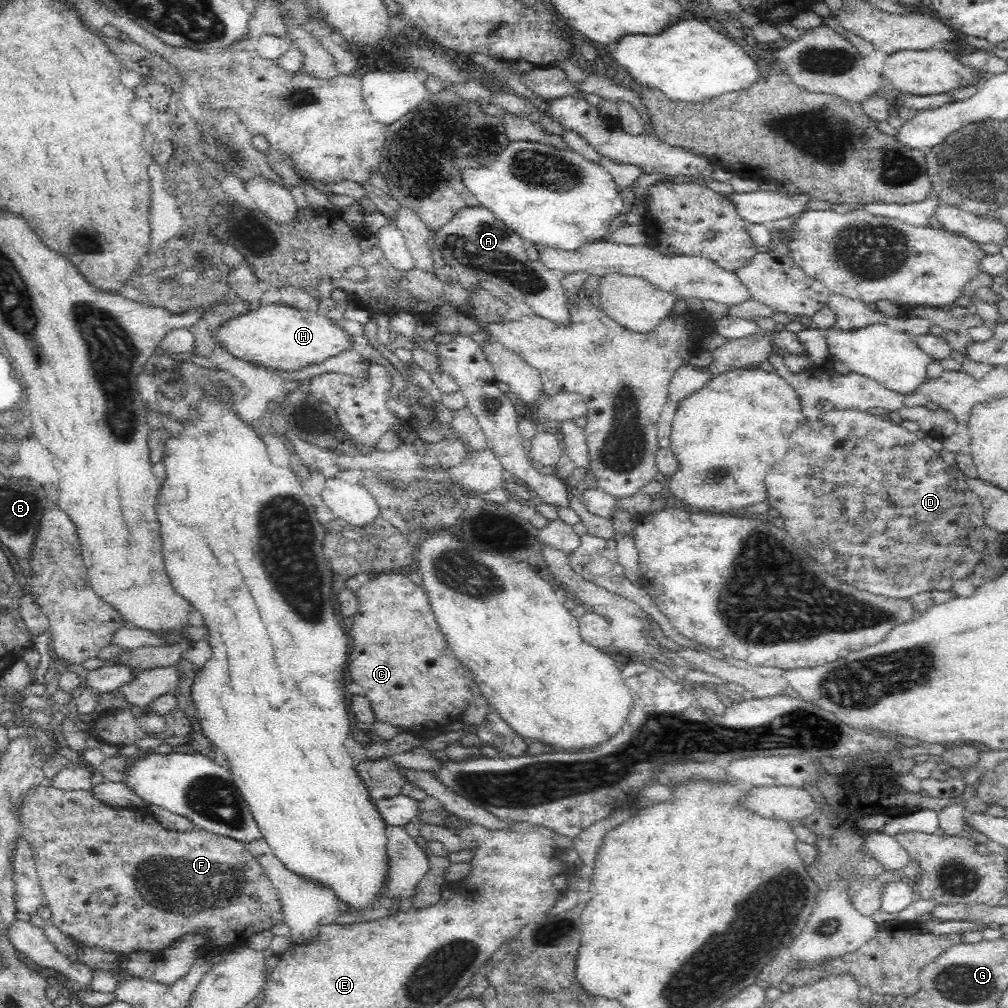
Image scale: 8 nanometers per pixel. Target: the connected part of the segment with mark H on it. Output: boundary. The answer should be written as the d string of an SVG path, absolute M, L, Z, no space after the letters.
M259 303L251 309L246 308L244 316L233 317L228 320L228 324L224 324L224 328L220 328L220 332L216 332L215 343L220 343L229 354L242 361L252 363L260 363L260 365L268 366L274 370L294 371L306 368L313 364L320 364L334 356L339 356L346 350L352 350L354 340L352 335L348 334L340 324L332 322L327 316L327 312L312 313L306 309L299 309L292 305L280 303Z

